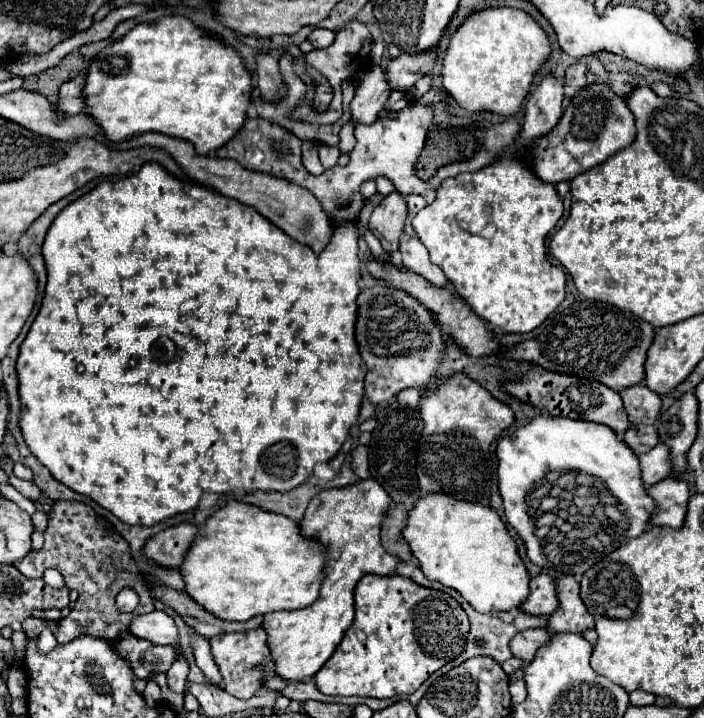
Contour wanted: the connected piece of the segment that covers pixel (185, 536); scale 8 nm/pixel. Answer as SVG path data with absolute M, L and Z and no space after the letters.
M191 523L173 525L147 539L143 555L163 569L177 569L197 533L197 527Z

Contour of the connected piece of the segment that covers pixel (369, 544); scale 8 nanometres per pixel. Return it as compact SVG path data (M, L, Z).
M365 479L343 489L325 489L311 499L299 529L303 537L311 537L327 549L325 579L313 605L297 611L263 615L261 627L269 639L269 651L273 655L277 677L285 681L311 679L333 655L335 647L349 629L349 623L353 621L353 589L361 575L389 575L401 563L381 547L379 527L389 505L389 495L373 479Z

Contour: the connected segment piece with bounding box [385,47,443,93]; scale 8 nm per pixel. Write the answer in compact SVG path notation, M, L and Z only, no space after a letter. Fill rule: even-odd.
M443 47L437 51L437 57L433 57L433 53L429 55L431 57L421 57L421 53L417 55L403 53L397 59L391 59L385 69L385 81L389 83L389 87L393 91L407 93L417 79L421 79L423 75L429 75L435 69L439 57L443 55Z

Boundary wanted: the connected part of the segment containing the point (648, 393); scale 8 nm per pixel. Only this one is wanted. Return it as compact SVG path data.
M645 383L631 385L621 391L621 399L625 403L625 411L631 423L653 425L661 411L661 397L651 391Z

